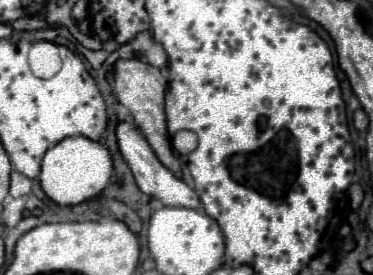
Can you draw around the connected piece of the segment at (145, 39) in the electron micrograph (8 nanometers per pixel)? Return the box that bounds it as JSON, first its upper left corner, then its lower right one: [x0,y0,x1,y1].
[120,32,168,70]

